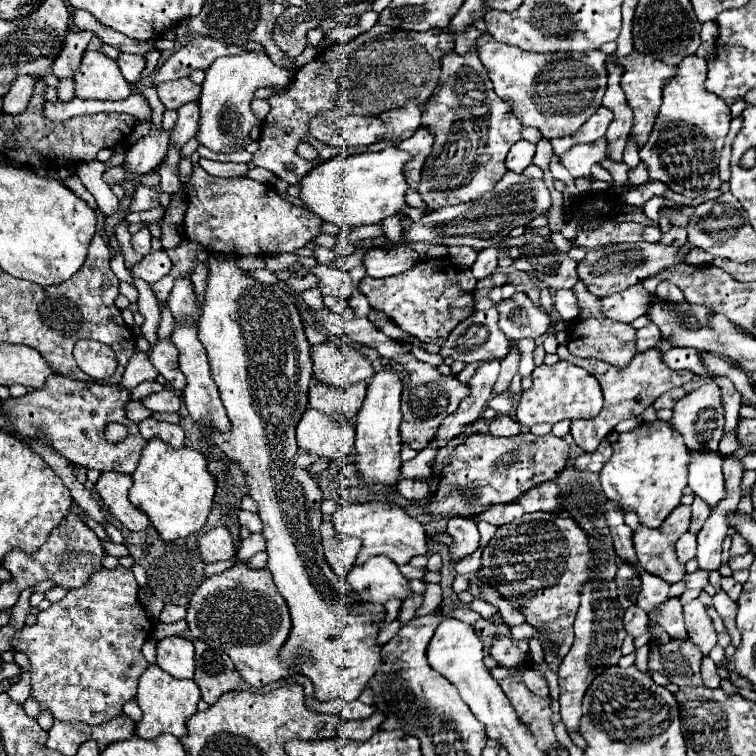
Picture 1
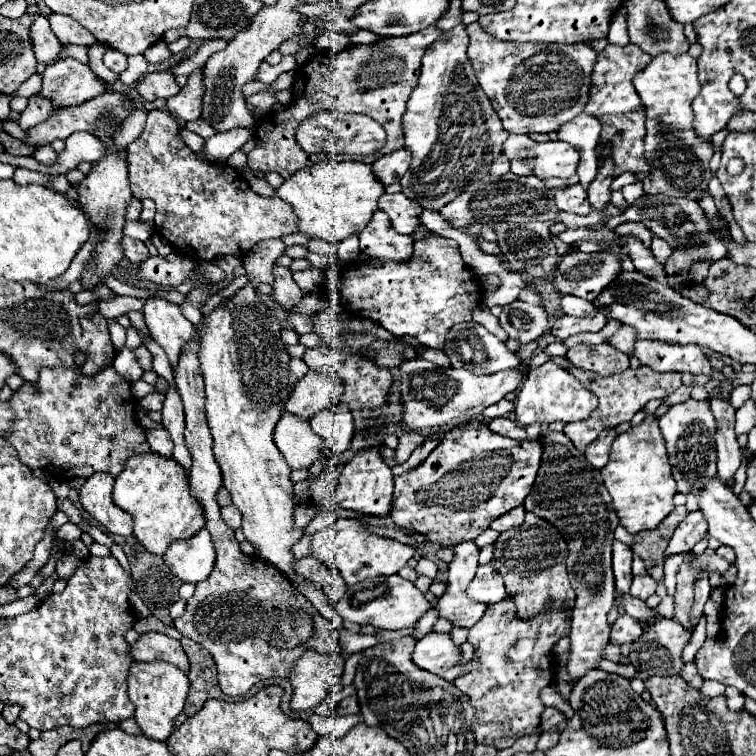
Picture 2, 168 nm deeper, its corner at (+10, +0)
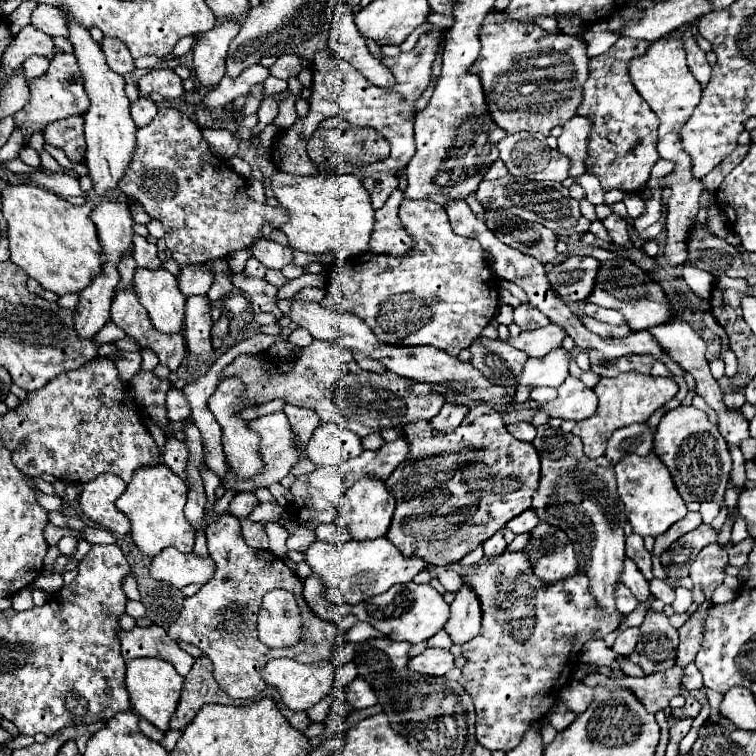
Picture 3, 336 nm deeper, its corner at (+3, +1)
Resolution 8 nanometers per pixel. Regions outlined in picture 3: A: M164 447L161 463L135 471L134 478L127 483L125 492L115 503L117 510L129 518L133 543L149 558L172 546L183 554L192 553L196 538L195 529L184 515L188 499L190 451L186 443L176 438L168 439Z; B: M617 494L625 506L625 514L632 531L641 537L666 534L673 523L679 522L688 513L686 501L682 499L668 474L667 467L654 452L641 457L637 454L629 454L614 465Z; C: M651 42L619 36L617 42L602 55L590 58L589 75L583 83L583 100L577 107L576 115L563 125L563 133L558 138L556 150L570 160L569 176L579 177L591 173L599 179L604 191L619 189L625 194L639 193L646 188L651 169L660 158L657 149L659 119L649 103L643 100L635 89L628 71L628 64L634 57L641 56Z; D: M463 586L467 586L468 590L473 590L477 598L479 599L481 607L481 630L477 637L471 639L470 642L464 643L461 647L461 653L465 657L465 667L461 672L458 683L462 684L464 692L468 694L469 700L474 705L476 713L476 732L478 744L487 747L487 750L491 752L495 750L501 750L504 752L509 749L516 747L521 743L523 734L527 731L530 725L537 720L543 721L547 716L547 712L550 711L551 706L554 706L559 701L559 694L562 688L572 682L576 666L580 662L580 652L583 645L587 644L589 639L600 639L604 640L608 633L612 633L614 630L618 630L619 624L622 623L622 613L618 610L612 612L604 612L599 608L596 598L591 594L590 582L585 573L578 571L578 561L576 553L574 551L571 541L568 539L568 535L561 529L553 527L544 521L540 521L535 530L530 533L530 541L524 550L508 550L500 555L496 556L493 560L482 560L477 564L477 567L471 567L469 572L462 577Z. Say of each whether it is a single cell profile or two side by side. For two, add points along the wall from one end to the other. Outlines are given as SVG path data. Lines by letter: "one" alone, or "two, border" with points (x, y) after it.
A: two, border (161, 463), (168, 466), (187, 484)
B: one
C: two, border (576, 115), (585, 117), (591, 124), (586, 144), (586, 172)
D: two, border (523, 550), (533, 563), (533, 571), (545, 581), (558, 580), (578, 572)

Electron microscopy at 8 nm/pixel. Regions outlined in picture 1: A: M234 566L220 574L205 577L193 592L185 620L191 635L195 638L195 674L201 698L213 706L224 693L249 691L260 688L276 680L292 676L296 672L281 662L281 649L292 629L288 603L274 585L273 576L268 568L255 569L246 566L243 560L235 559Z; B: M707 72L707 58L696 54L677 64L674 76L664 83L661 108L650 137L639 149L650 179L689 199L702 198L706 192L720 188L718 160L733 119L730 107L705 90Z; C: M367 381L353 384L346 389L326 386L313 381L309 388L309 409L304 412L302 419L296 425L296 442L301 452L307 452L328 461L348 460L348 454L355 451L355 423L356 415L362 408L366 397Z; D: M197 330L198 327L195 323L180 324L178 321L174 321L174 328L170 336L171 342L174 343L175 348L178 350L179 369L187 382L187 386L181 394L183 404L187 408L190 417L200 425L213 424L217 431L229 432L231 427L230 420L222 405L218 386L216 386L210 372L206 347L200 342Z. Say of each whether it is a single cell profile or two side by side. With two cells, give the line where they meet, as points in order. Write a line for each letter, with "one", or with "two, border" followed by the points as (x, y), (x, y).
A: two, border (195, 639), (201, 639), (223, 651), (239, 675), (254, 687)
B: one
C: two, border (309, 407), (322, 411), (338, 422), (347, 422), (353, 425)
D: one

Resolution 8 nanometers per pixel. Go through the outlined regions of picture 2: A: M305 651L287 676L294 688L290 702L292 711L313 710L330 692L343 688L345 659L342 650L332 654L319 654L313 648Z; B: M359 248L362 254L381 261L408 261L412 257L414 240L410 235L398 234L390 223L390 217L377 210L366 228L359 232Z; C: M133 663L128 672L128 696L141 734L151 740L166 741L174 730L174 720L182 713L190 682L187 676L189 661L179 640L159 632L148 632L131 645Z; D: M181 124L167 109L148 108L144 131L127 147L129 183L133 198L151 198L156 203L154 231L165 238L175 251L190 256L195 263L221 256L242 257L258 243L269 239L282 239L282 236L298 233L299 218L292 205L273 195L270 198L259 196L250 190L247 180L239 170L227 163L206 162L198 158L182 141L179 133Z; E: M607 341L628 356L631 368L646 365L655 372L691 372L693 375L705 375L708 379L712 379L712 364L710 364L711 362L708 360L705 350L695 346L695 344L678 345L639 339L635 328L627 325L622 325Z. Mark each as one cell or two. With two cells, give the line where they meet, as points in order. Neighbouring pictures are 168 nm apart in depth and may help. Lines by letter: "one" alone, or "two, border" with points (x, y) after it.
A: one
B: one
C: two, border (133, 661), (168, 661), (186, 673)
D: one
E: two, border (639, 339), (635, 342), (632, 352), (641, 364)

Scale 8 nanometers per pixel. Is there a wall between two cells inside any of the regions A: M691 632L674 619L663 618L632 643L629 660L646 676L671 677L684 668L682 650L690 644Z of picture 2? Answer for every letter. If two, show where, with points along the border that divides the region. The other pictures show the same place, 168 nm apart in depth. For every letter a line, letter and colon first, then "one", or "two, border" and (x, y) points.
A: one

